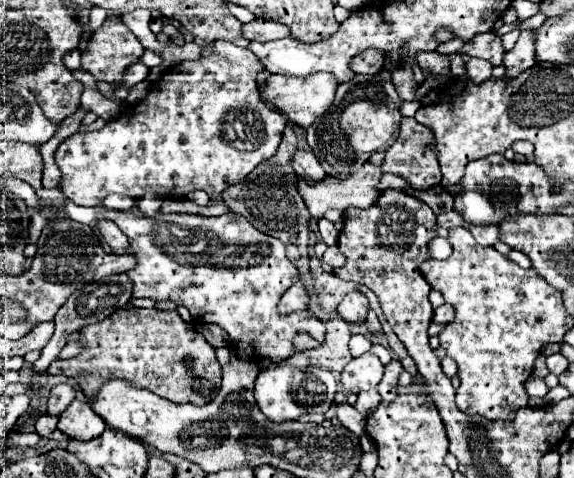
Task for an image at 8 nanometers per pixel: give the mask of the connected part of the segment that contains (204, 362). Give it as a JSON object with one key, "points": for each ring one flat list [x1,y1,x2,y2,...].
{"points":[[116,309,108,319,88,325,80,331,80,341,84,343,84,351,74,359,54,361,46,373,48,375,82,375,84,383,82,389,90,397,98,391,100,379,126,379,132,385,150,389,152,393,172,401,172,403,192,403,192,405,206,405,210,403,222,383,222,369,216,361,214,347,198,333,186,329,186,323,178,315,178,311,160,311,160,309]]}

